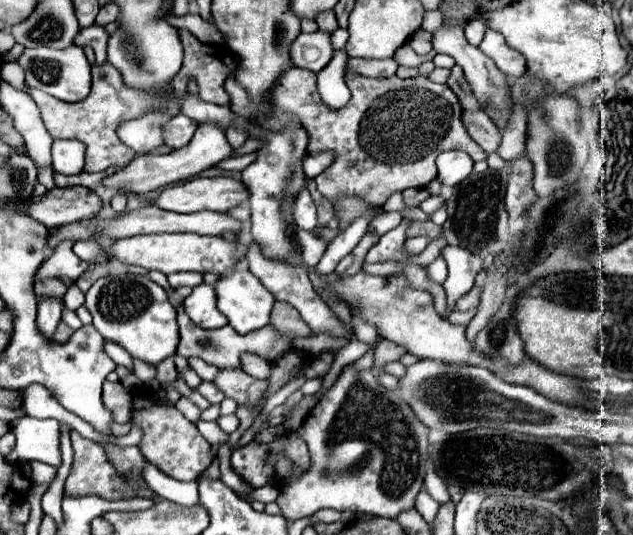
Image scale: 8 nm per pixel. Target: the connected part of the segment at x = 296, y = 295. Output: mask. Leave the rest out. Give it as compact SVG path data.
M251 243L249 245L249 251L247 251L247 261L249 261L249 271L275 295L277 301L285 301L285 303L291 303L303 317L303 321L313 329L313 333L331 333L335 337L351 337L345 333L341 321L333 315L333 311L325 305L325 301L315 293L309 277L307 277L307 271L303 267L295 267L293 263L283 263L283 259L267 259L261 251L259 251L259 245L257 243Z

